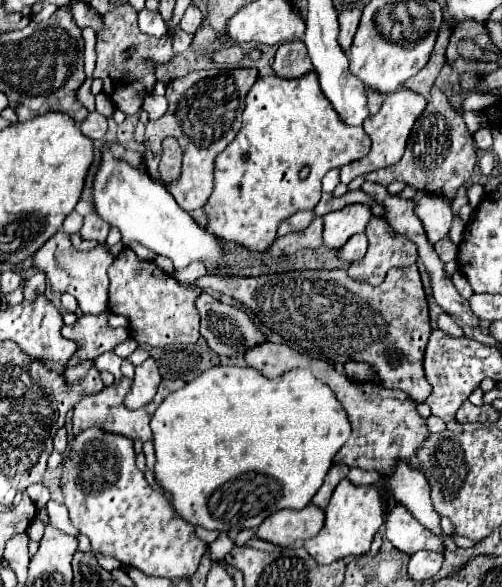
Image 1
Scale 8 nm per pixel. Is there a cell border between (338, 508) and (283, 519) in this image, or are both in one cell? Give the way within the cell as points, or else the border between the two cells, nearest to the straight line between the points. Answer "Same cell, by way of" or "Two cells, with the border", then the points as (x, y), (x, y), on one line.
Two cells, with the border (302, 543), (310, 538), (314, 538), (322, 530), (325, 522), (324, 509)

